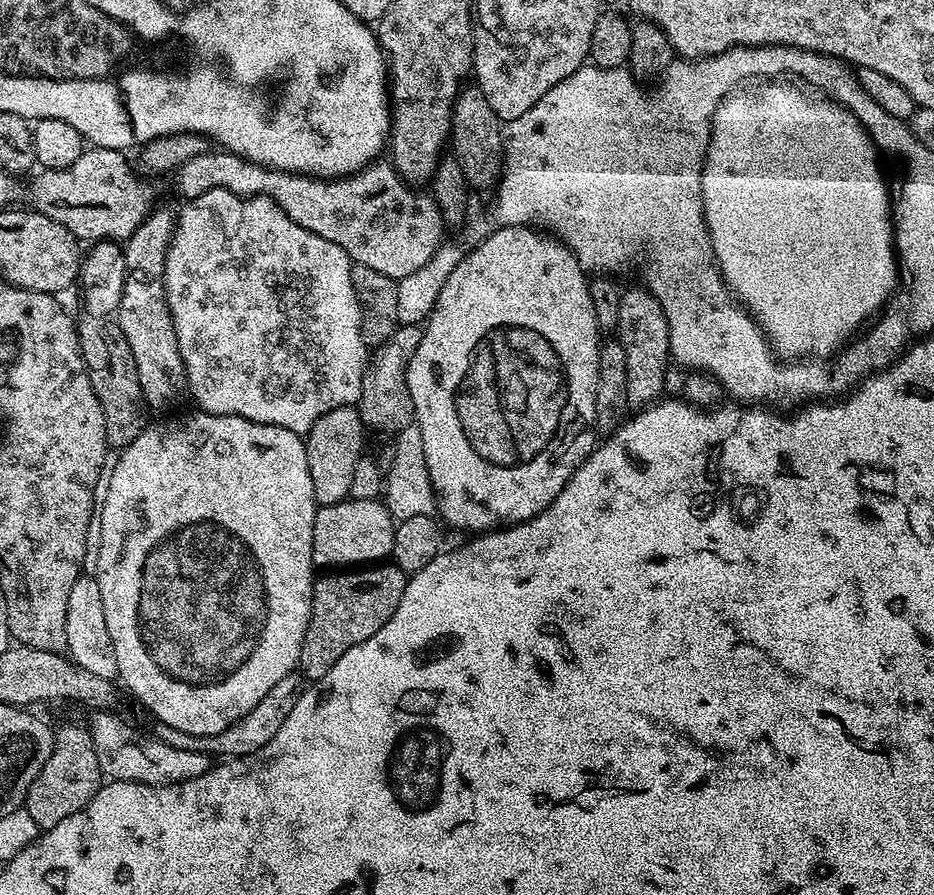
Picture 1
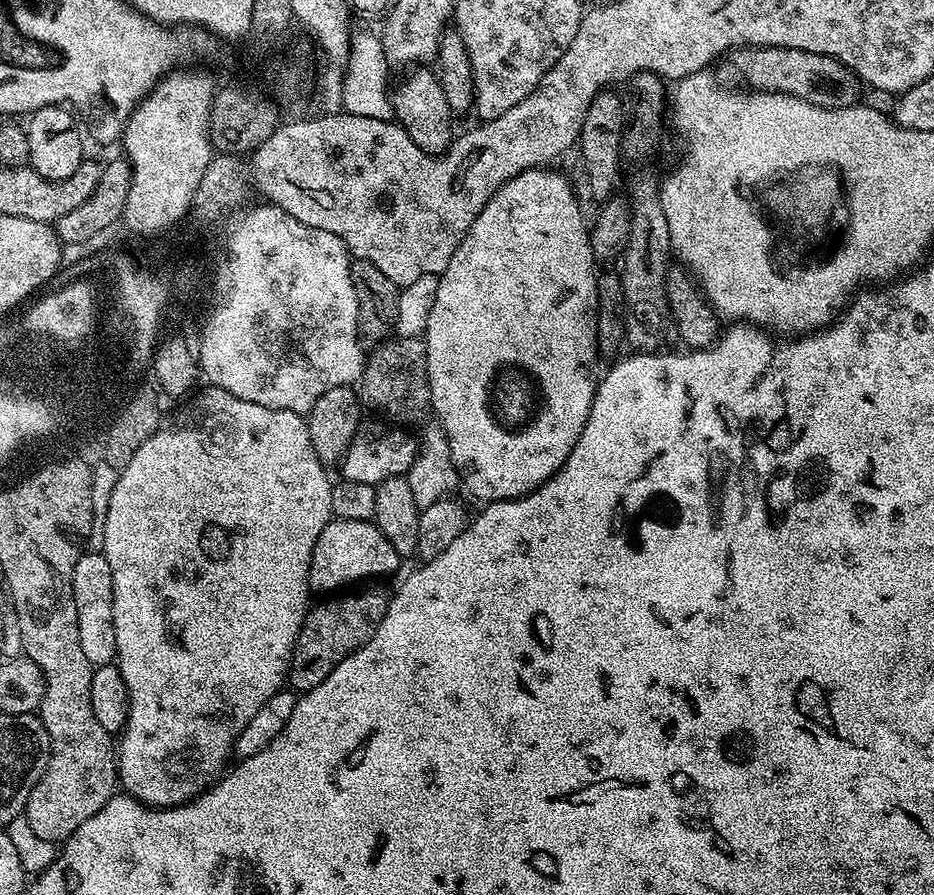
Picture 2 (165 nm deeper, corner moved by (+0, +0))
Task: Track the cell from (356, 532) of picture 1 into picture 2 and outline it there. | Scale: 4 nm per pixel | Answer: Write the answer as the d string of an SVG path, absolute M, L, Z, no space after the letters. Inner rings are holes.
M333 518L322 530L322 534L318 534L318 542L314 542L308 586L313 593L332 594L343 589L340 588L343 584L352 584L355 580L368 580L371 576L388 576L391 572L398 571L400 564L402 557L394 550L394 546L390 546L386 534L378 530L375 522L350 522Z

